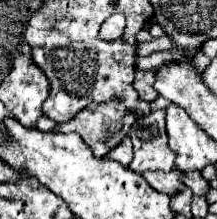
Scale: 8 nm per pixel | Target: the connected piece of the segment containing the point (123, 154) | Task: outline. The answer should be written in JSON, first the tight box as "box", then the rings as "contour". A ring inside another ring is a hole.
{"box":[105,135,133,167],"contour":[[[127,135],[115,149],[111,149],[111,153],[105,155],[107,159],[113,159],[113,161],[119,161],[123,167],[127,167],[131,163],[131,157],[133,157],[133,145],[131,145],[131,137]]]}

